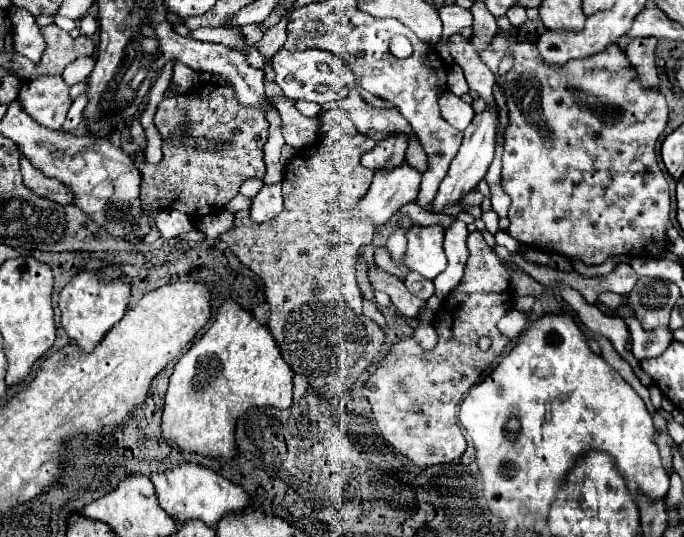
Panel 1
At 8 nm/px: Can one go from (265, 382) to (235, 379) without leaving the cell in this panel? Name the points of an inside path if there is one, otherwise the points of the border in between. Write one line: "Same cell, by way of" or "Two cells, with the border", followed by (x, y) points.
Same cell, by way of (251, 380)

